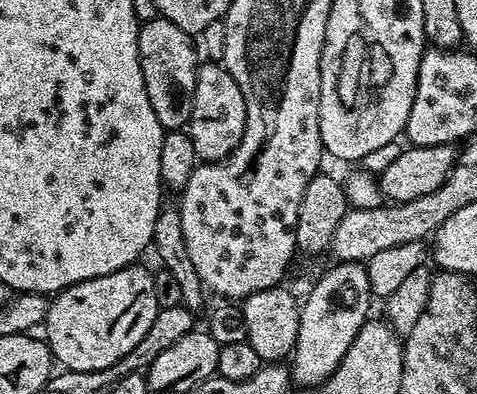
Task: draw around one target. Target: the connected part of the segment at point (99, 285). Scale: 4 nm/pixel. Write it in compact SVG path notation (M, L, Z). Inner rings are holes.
M134 263L114 274L71 284L49 299L48 317L42 328L48 331L48 349L61 369L101 372L114 366L142 342L160 307L158 298L154 298L154 275L140 267L139 263Z

